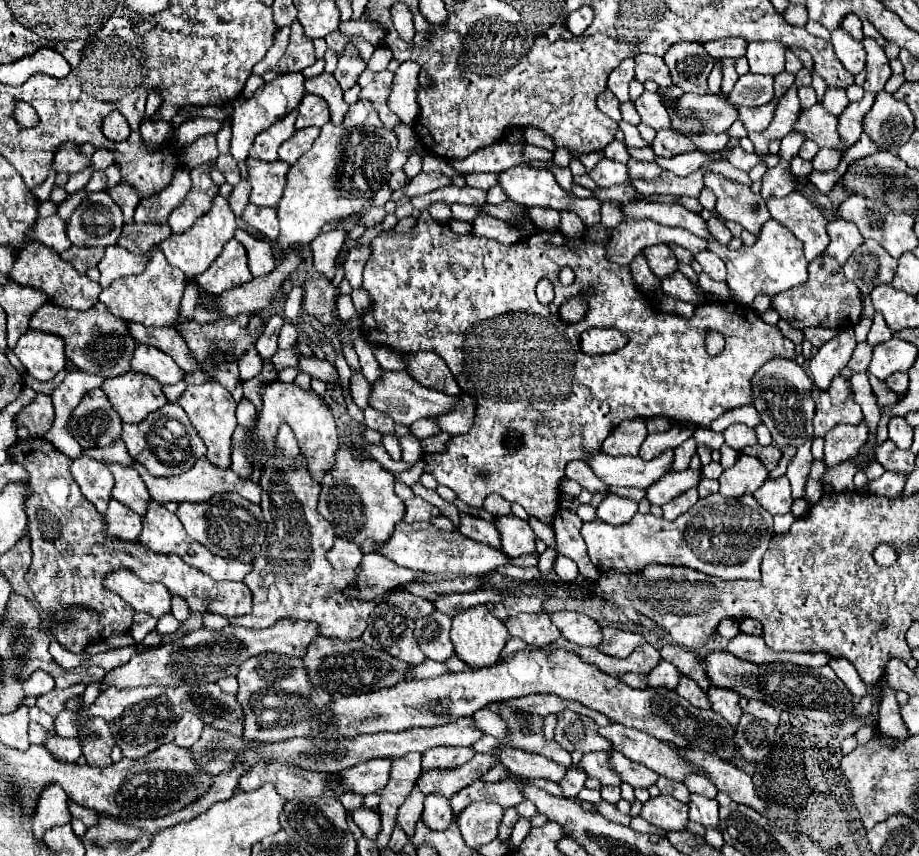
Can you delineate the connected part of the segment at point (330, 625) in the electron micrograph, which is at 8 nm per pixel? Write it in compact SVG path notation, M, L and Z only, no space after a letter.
M282 423L278 429L278 435L274 439L276 455L262 467L262 513L264 519L268 521L268 531L266 531L266 543L262 545L260 555L252 561L252 573L246 575L244 585L252 591L254 603L252 603L252 613L232 617L232 625L242 625L248 629L264 629L270 627L276 619L288 617L288 619L302 619L302 621L316 621L320 625L320 635L324 637L338 637L338 639L360 639L360 635L366 629L366 619L370 611L376 607L374 601L362 601L362 599L348 599L342 595L342 589L350 583L354 577L352 571L342 571L336 573L332 565L326 559L328 549L334 543L334 529L332 525L318 513L318 495L320 495L320 485L318 481L310 475L306 463L294 465L294 461L300 459L302 449L298 447L298 441L294 437L294 431L288 427L288 423Z

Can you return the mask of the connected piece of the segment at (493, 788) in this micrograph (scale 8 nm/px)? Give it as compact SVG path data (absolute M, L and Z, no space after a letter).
M478 779L472 785L454 793L454 797L452 797L454 815L458 815L458 811L462 811L462 807L466 807L468 803L478 801L478 799L490 799L494 803L500 803L502 807L516 807L524 801L522 785L524 783L518 783L514 779L504 779L498 783L484 783Z

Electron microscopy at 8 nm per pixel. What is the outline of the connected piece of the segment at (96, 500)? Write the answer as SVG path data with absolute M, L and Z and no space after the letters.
M82 455L78 459L74 459L70 473L74 477L74 481L80 485L82 495L100 511L104 513L108 509L108 501L110 501L110 491L114 487L114 479L112 473L104 467L104 463Z

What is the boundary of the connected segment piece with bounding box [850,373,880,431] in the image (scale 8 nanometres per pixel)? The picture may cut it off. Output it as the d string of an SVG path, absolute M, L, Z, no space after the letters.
M854 373L850 379L850 385L852 385L854 401L862 407L864 421L868 423L870 431L874 431L880 421L880 405L878 405L878 399L876 399L870 383L868 383L866 373Z

